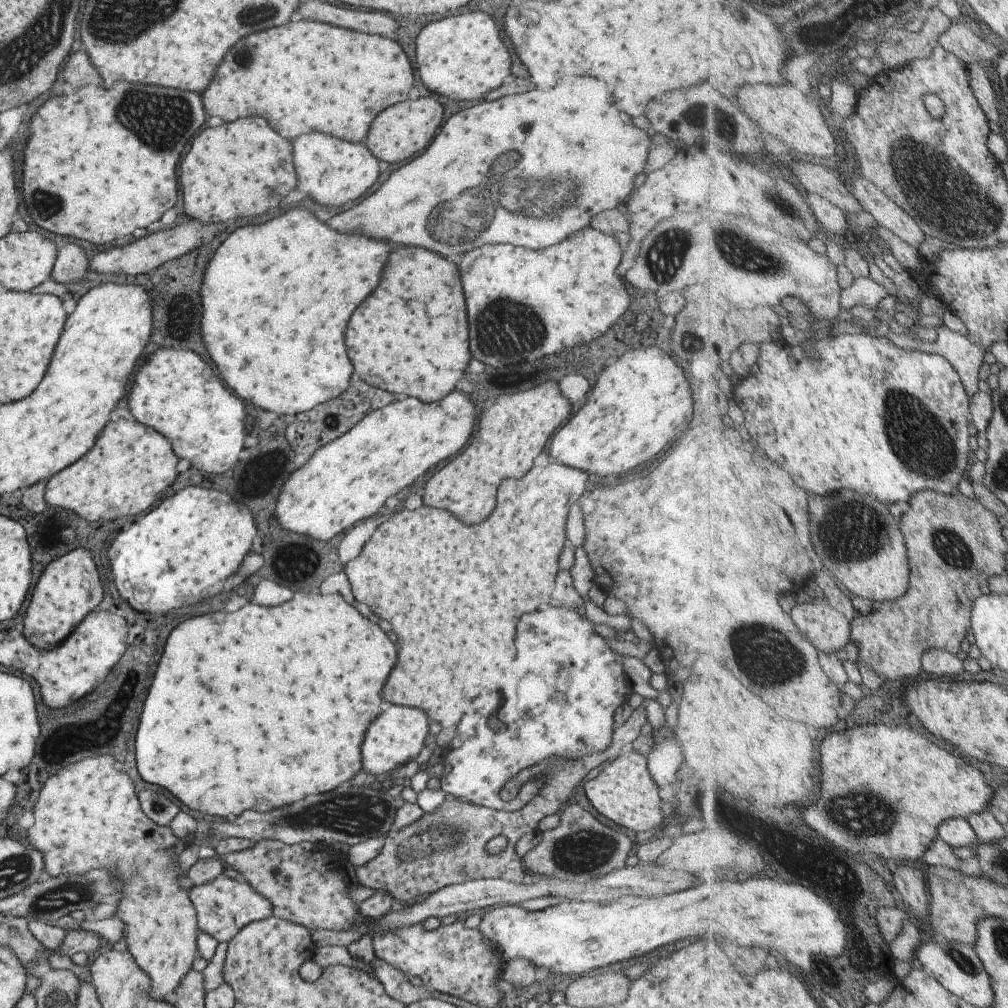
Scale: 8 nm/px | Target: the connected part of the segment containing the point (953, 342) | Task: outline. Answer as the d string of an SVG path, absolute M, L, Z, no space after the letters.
M942 323L936 327L935 332L935 348L929 352L943 354L951 362L964 382L967 396L971 398L979 392L979 370L983 366L984 346Z

